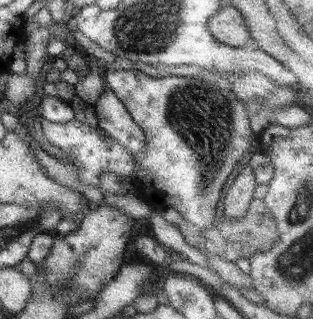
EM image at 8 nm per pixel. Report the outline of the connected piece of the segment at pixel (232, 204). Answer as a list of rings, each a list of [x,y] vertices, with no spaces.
[[[248,164],[240,169],[235,181],[228,187],[222,203],[224,203],[224,216],[226,218],[242,218],[248,211],[254,199],[254,189],[257,181],[254,171]]]

